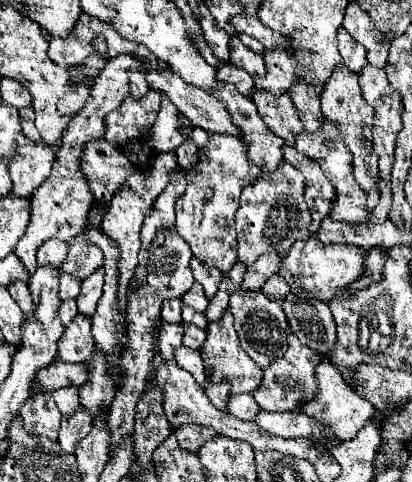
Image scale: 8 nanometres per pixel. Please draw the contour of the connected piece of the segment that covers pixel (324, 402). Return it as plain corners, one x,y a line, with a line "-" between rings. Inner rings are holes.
322,360
322,362
318,364
316,380
318,380
318,386
320,386
318,396
316,396
314,400
306,402
306,404
300,404
298,410
310,414
310,418
314,418
314,420
318,420
320,424
328,426
328,428
334,432
336,438
340,438
340,440
342,440
342,438
354,438
354,436
358,434
358,430
368,424
368,420
372,418
372,414
376,412
376,408
374,408
368,400
360,398
360,396
354,392
354,388
346,386
346,384
342,382
342,378
340,378
340,372
334,370
334,366
332,366
328,360

